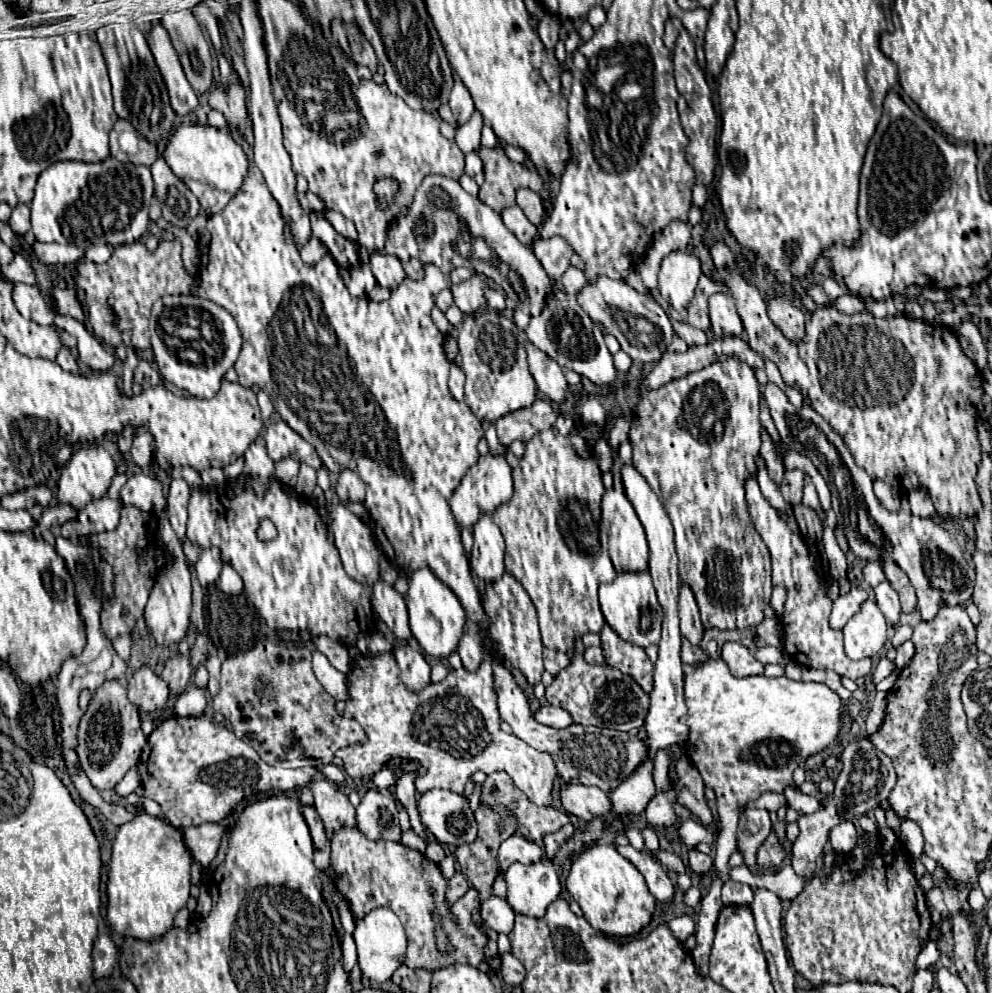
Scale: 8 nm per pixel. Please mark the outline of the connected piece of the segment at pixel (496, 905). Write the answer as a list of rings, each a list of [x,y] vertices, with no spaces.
[[[491,896],[485,902],[481,902],[481,916],[487,924],[487,936],[491,940],[497,939],[497,934],[509,934],[513,930],[515,922],[515,912],[507,904],[507,900]]]

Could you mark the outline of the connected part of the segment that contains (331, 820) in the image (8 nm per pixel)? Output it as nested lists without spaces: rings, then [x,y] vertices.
[[[313,780],[309,784],[315,796],[315,808],[325,824],[325,830],[335,832],[341,826],[355,826],[355,808],[349,798],[329,780]]]

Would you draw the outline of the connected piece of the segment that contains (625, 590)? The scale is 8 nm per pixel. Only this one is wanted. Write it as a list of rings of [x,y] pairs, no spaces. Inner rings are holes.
[[[619,572],[611,584],[599,586],[599,602],[601,612],[607,624],[627,642],[647,648],[651,644],[659,644],[663,610],[657,602],[657,592],[649,572]]]

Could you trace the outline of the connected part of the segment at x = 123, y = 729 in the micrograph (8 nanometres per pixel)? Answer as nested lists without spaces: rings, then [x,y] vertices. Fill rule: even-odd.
[[[121,680],[103,682],[85,710],[79,732],[77,732],[77,756],[81,768],[97,790],[113,788],[121,782],[121,778],[129,772],[129,768],[137,766],[143,746],[147,744],[147,736],[141,730],[139,712],[135,712],[135,704],[127,700],[127,686]]]

